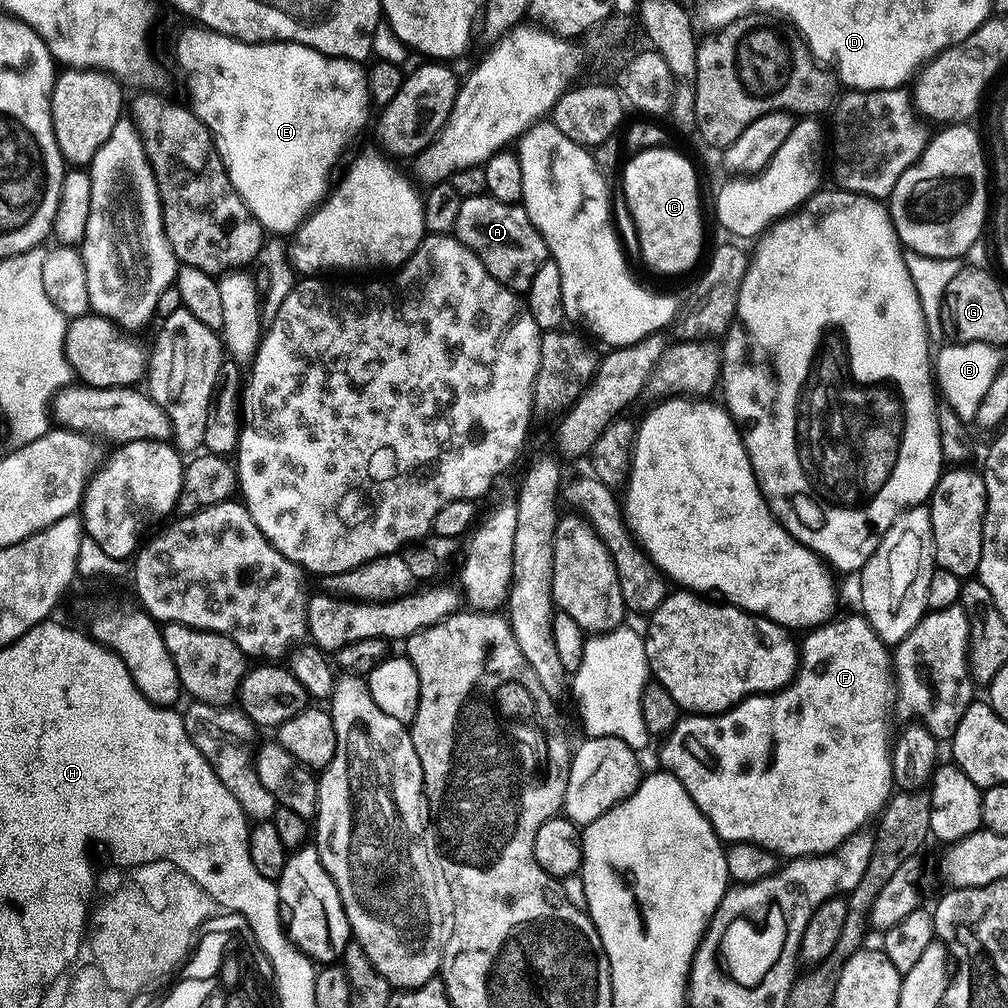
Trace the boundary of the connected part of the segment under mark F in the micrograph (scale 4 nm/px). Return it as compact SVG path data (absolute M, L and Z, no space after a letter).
M863 615L833 618L826 624L813 628L799 645L800 667L796 669L796 676L792 683L781 688L779 692L748 696L741 700L734 708L726 712L715 714L684 714L678 723L663 737L660 748L659 767L668 772L682 786L686 786L686 794L694 798L698 810L710 822L712 829L720 835L721 841L728 844L750 842L762 846L766 850L775 852L780 858L795 858L797 856L820 856L825 852L832 852L845 838L853 836L855 832L865 827L867 820L872 821L883 811L888 803L888 797L893 795L892 782L892 750L890 736L888 740L888 708L894 704L894 673L889 645L878 638L878 634L868 625Z

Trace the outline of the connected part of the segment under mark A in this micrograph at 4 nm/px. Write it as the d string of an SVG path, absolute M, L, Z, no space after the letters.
M487 194L463 197L454 235L478 257L492 277L509 285L517 294L527 293L534 274L538 274L538 266L549 259L546 242L534 222L530 222L523 203L498 202L498 198Z

